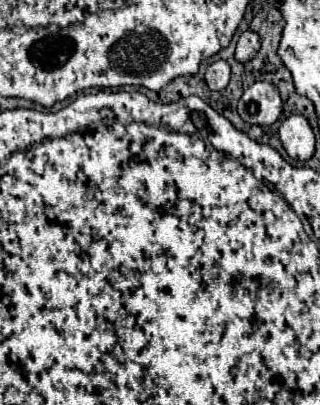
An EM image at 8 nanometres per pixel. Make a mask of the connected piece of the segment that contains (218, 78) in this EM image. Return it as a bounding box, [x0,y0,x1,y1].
[206,60,230,90]

